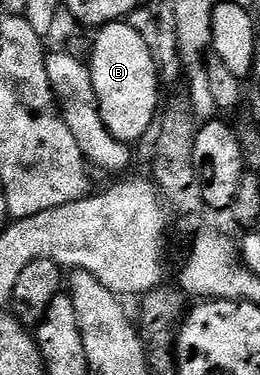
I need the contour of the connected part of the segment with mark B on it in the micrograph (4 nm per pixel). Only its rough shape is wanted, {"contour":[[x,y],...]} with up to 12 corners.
{"contour":[[127,22],[98,29],[101,118],[134,145],[161,108],[161,73]]}

